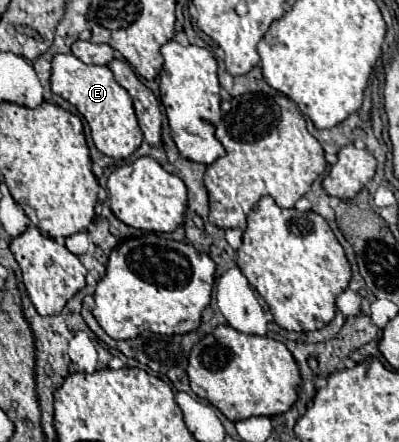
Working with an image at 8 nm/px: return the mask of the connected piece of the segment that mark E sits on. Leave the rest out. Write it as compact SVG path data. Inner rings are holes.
M73 53L55 55L51 61L51 89L61 95L87 119L91 127L91 137L95 147L113 159L127 159L141 143L143 133L137 125L135 109L129 93L115 81L113 73L105 65L87 65L79 61Z

